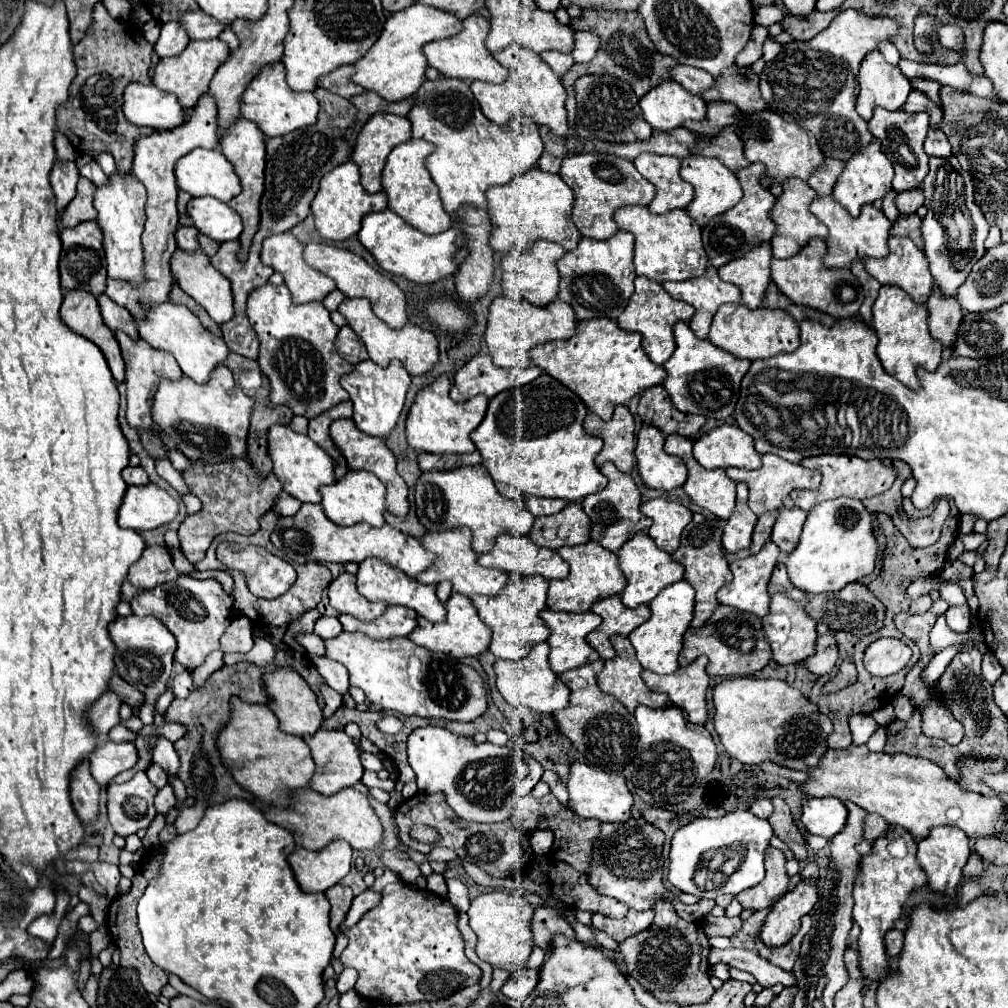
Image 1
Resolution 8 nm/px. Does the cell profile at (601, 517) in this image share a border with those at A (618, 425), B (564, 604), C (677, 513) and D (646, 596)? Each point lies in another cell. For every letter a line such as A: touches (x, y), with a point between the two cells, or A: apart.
A: touches (615, 466)
B: touches (602, 546)
C: touches (646, 516)
D: touches (630, 539)

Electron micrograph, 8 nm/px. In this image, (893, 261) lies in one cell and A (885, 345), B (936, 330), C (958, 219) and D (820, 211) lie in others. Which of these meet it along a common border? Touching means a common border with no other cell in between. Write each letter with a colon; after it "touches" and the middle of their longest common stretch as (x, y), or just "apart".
A: touches (905, 292)
B: touches (930, 294)
C: touches (928, 267)
D: touches (880, 257)

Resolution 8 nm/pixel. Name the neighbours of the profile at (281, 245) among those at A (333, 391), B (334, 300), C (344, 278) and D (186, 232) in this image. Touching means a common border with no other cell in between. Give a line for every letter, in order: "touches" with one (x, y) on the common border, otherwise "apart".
A: touches (298, 303)
B: touches (328, 293)
C: touches (316, 269)
D: apart

